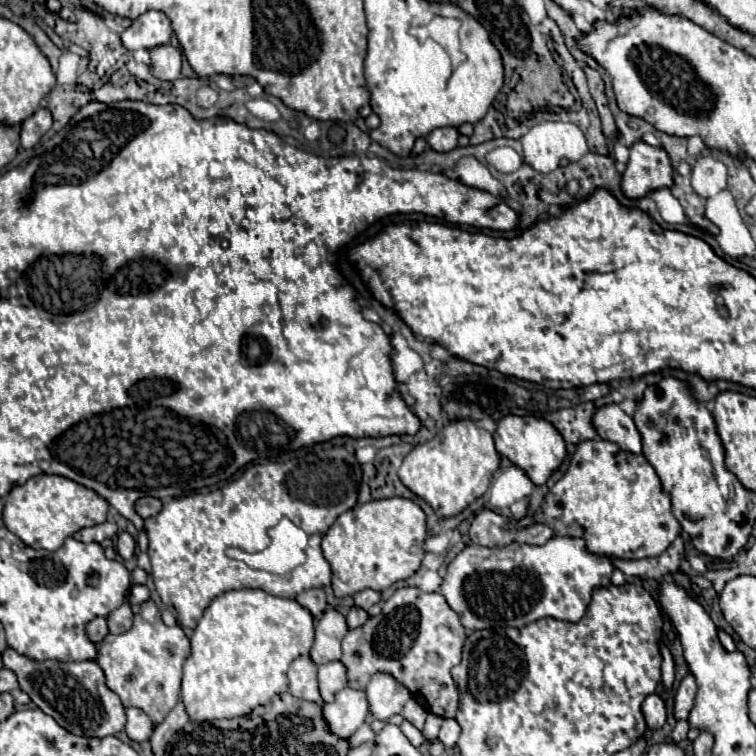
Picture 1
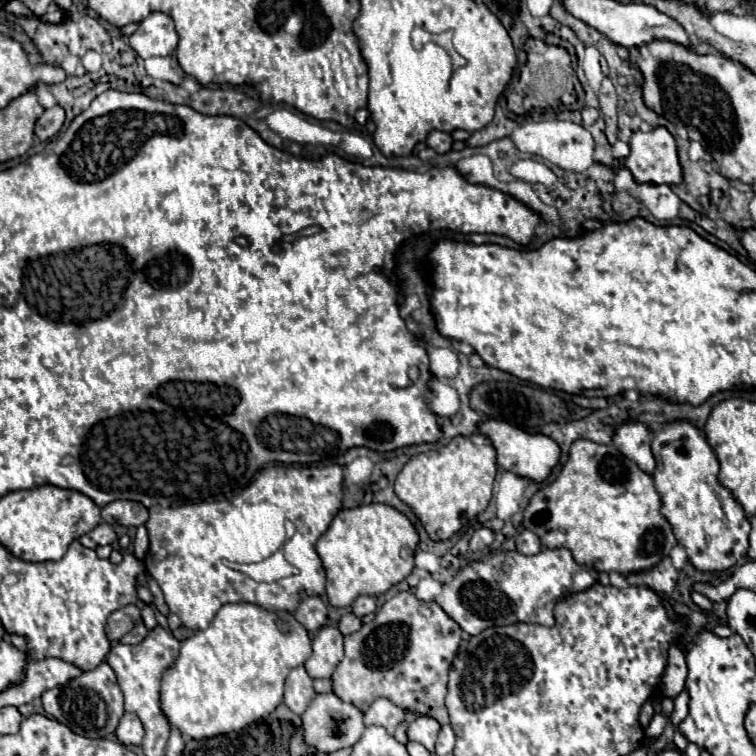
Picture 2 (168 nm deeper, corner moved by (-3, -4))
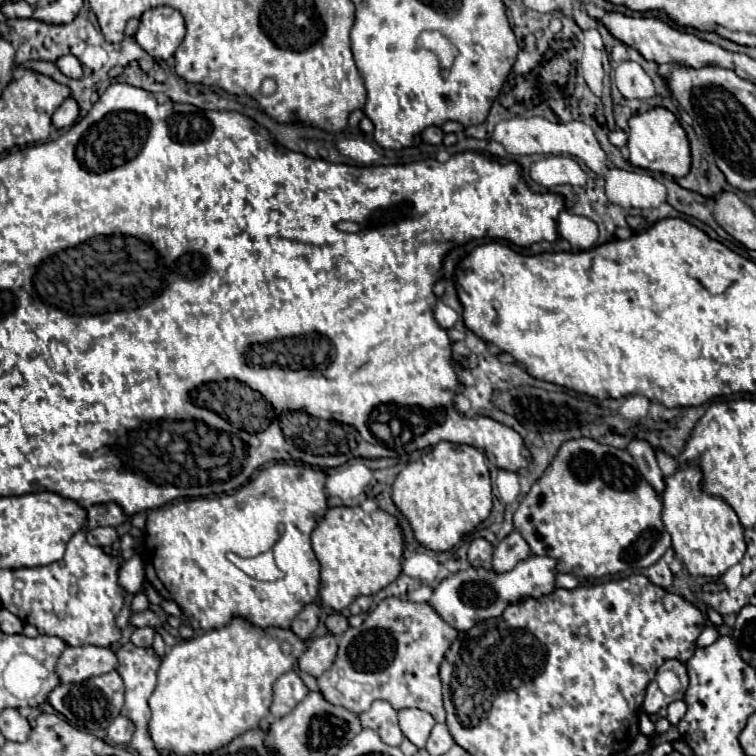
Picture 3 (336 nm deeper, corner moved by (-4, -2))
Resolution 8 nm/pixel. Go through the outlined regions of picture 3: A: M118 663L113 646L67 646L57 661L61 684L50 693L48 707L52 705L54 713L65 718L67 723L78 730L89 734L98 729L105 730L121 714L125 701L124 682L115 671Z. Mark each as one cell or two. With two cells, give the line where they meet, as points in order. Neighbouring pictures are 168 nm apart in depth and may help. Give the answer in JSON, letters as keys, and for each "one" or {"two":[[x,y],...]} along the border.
{"A":{"two":[[114,671],[103,672],[78,682],[63,682],[61,684]]}}

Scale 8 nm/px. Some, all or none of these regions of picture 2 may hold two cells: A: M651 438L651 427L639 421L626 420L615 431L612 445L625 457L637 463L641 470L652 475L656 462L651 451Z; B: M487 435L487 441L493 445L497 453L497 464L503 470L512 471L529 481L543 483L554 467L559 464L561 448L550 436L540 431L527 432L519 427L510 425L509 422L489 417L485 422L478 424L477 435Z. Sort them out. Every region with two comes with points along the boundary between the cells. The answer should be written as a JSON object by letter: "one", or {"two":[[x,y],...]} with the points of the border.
{"A":"one","B":"one"}

